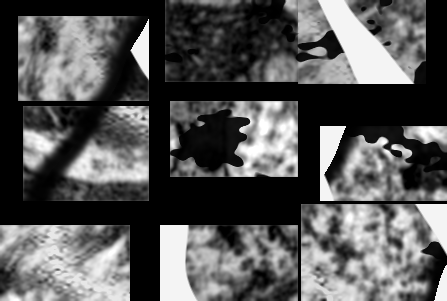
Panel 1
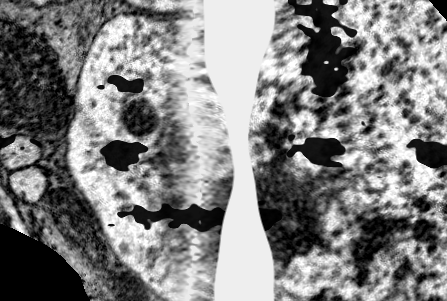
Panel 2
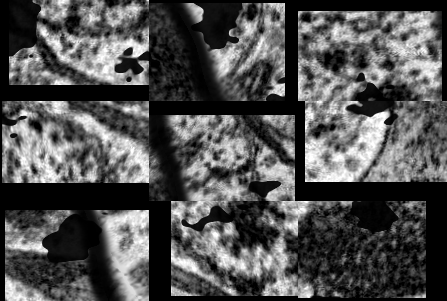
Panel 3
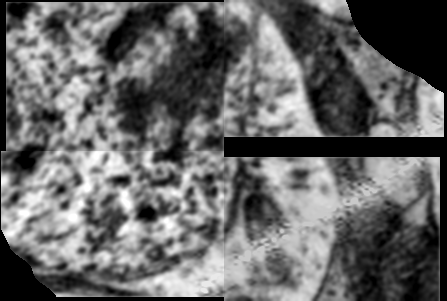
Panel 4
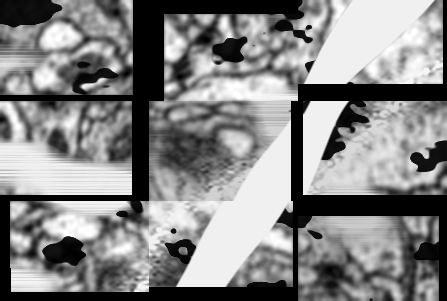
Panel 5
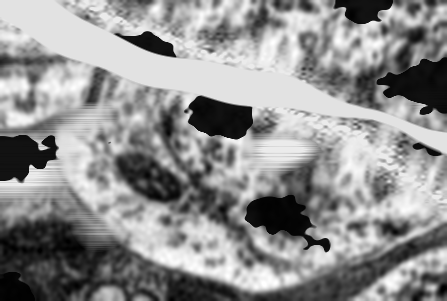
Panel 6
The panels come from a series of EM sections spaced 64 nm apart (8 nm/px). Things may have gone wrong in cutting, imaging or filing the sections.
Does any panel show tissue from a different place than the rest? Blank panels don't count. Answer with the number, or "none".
5

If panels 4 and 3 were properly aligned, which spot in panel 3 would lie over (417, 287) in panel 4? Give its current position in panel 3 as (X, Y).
(395, 264)

